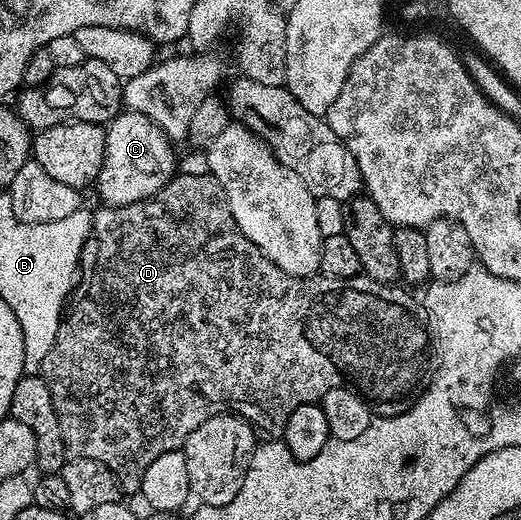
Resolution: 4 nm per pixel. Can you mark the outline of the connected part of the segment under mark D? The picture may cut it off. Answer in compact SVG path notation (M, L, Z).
M174 174L168 185L150 199L122 207L101 205L98 211L92 212L93 228L81 250L79 274L71 292L71 300L51 351L39 361L39 374L51 389L51 401L59 417L59 429L63 429L66 452L78 459L90 459L107 465L125 493L140 492L147 465L151 465L155 457L163 457L163 453L182 450L187 437L199 429L203 421L216 415L239 415L252 425L254 432L261 434L262 431L266 440L280 440L285 433L287 417L291 417L291 409L313 403L313 395L305 395L305 391L309 391L309 387L305 387L305 355L309 355L309 339L313 339L313 343L321 339L317 347L325 347L325 351L329 351L329 359L333 359L333 363L337 363L337 367L341 367L341 371L345 371L345 375L352 380L350 387L373 405L393 403L403 398L416 385L421 366L425 363L425 350L431 347L430 332L422 320L421 323L417 320L413 312L413 299L404 291L404 286L377 283L364 274L356 275L354 279L335 279L318 273L307 279L297 279L283 273L283 269L272 263L239 229L239 225L235 225L231 205L227 205L227 193L223 193L223 185L219 185L214 175L181 174Z

